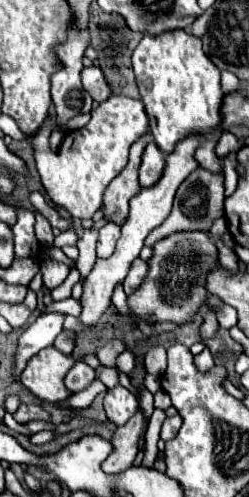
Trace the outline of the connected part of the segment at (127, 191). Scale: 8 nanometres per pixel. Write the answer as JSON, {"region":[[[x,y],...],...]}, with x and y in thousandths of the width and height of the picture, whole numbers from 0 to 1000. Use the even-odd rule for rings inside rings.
{"region":[[[606,270],[558,278],[534,294],[526,294],[526,310],[518,310],[518,326],[502,334],[502,342],[430,374],[422,382],[422,398],[414,398],[414,439],[486,455],[502,447],[502,439],[518,435],[518,402],[566,386],[558,362],[550,362],[550,342],[566,330],[566,310],[574,298],[590,294],[590,286],[614,282]]]}

